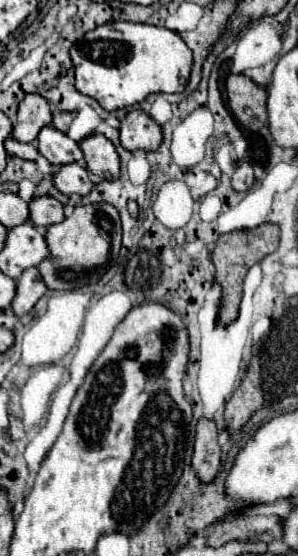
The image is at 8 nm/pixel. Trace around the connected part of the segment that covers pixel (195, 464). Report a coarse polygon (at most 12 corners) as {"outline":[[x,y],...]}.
{"outline":[[198,420],[192,468],[200,482],[220,470],[218,432]]}

